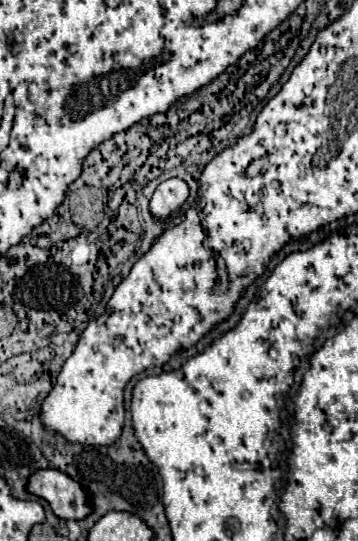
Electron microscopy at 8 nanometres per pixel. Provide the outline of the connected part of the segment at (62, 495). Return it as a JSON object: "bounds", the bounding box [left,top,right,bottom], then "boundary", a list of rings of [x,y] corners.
{"bounds":[28,469,92,519],"boundary":[[[42,469],[28,481],[28,491],[46,499],[60,519],[84,519],[92,513],[88,495],[78,481],[58,469]]]}

